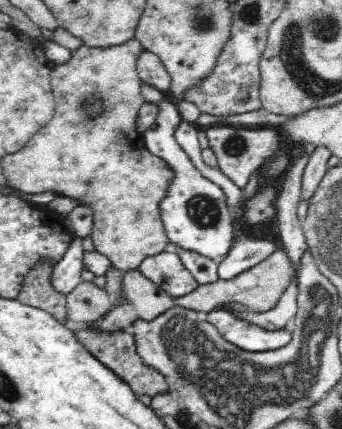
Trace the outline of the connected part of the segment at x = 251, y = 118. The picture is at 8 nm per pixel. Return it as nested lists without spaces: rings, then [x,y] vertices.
[[[255,109],[255,111],[247,111],[247,113],[241,113],[241,115],[229,115],[229,117],[215,117],[215,115],[209,115],[209,113],[203,113],[199,117],[199,125],[223,125],[225,123],[241,123],[243,127],[277,127],[277,125],[283,125],[285,123],[285,115],[277,115],[277,113],[269,113],[267,109]]]

